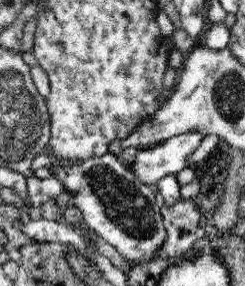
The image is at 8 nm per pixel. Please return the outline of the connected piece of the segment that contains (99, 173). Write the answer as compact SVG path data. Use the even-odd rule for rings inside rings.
M108 153L74 167L48 168L65 189L72 191L74 199L70 206L83 212L86 225L114 247L129 265L147 264L155 259L155 251L167 239L162 209L155 203L155 188L139 181L119 157Z

